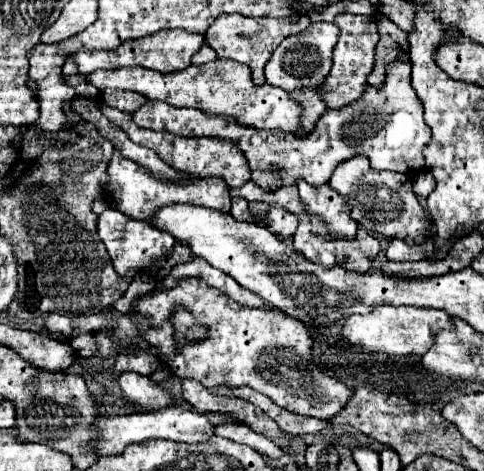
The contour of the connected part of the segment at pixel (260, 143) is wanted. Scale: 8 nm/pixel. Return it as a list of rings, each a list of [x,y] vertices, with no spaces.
[[[408,56],[396,58],[394,62],[390,62],[386,66],[386,80],[382,86],[366,86],[362,98],[358,98],[358,102],[340,108],[340,110],[332,110],[328,108],[314,132],[306,138],[298,138],[290,132],[284,130],[258,130],[252,126],[244,126],[240,122],[236,122],[234,118],[226,118],[226,116],[214,116],[214,114],[206,114],[202,110],[194,110],[194,108],[174,108],[168,106],[164,102],[154,102],[148,100],[138,112],[132,114],[134,122],[142,128],[150,128],[150,130],[166,130],[178,136],[218,136],[218,138],[230,138],[232,142],[238,144],[240,150],[244,150],[244,156],[250,164],[250,172],[252,172],[252,180],[264,188],[264,190],[276,190],[280,186],[288,186],[294,184],[298,178],[304,178],[308,184],[312,186],[322,186],[324,182],[330,180],[334,168],[340,162],[346,162],[354,156],[366,156],[370,160],[370,166],[374,166],[374,170],[394,170],[394,172],[404,172],[404,174],[414,174],[420,172],[424,168],[424,158],[422,158],[422,150],[426,146],[426,142],[430,142],[430,128],[424,122],[424,112],[422,112],[422,102],[418,100],[418,96],[414,94],[414,88],[410,84],[410,72],[412,72],[412,62]]]

